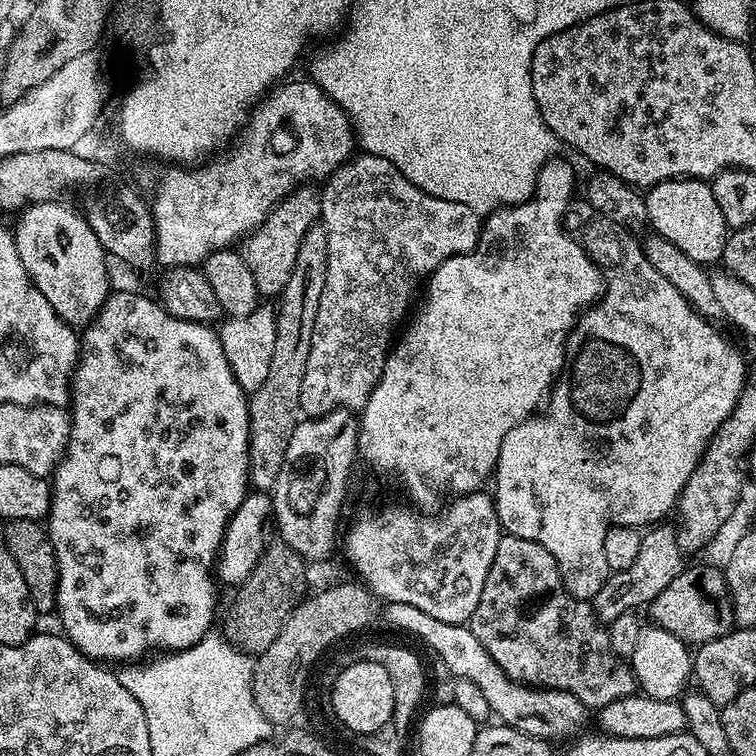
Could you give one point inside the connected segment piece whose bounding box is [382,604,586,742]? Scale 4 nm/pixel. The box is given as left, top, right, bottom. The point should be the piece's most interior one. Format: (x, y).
(560, 714)

